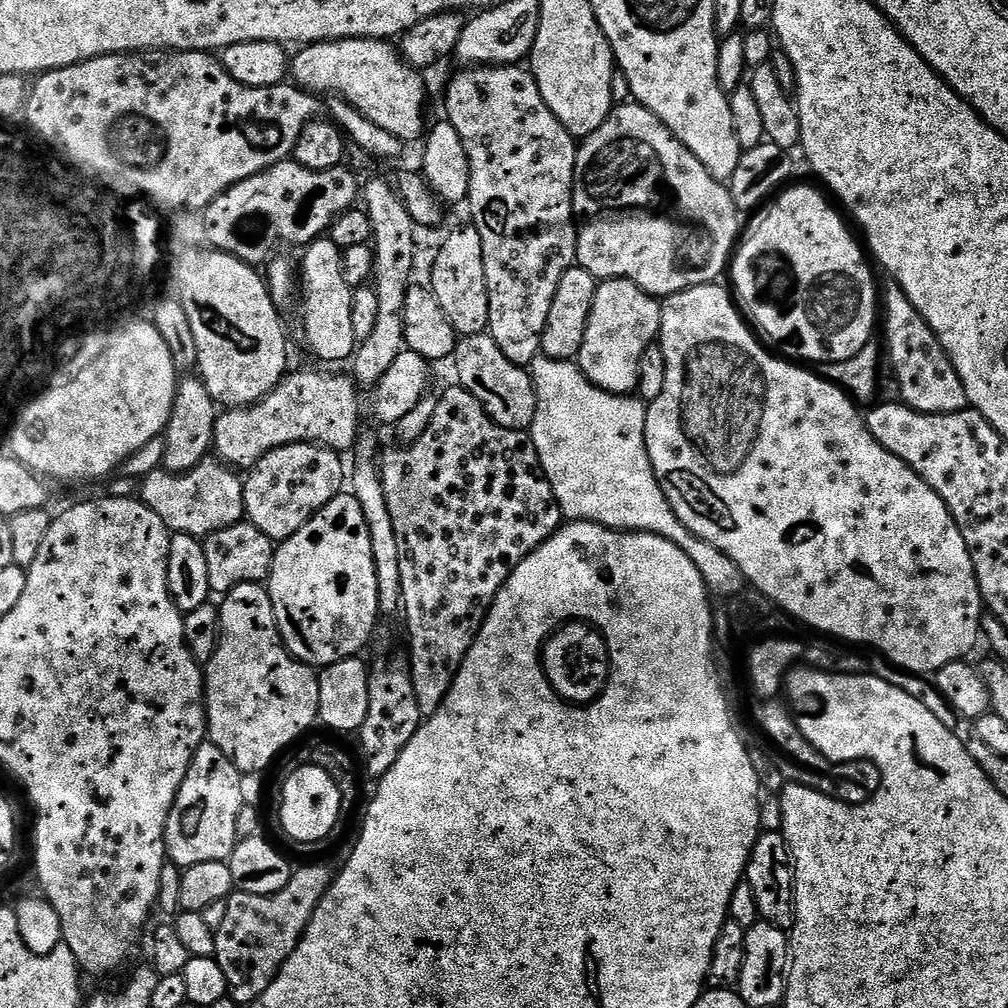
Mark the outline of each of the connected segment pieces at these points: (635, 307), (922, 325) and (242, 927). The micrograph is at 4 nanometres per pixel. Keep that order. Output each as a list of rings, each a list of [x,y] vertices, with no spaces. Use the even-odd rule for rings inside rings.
[[[606,280],[597,287],[586,338],[578,357],[581,370],[602,390],[616,396],[636,392],[642,354],[660,335],[662,304],[629,280]]]
[[[889,279],[887,283],[882,288],[882,328],[884,324],[884,336],[888,339],[886,356],[892,359],[892,368],[896,371],[899,399],[908,407],[926,414],[965,411],[969,407],[966,386],[962,386],[962,378],[958,378],[958,370],[954,370],[934,330],[930,330],[922,314],[918,314],[910,298],[906,298],[898,281]]]
[[[320,862],[308,863],[312,864],[306,865],[305,868],[297,867],[293,871],[290,882],[282,890],[278,890],[278,894],[267,896],[266,894],[246,894],[236,890],[223,905],[224,921],[216,928],[216,955],[214,958],[218,962],[218,966],[222,966],[222,974],[226,974],[228,996],[238,1006],[250,1006],[258,998],[262,998],[262,994],[266,994],[270,982],[274,982],[274,978],[280,973],[282,966],[290,958],[290,954],[294,954],[314,910],[318,910],[326,890],[332,885],[333,869],[323,868],[320,865],[323,863]]]

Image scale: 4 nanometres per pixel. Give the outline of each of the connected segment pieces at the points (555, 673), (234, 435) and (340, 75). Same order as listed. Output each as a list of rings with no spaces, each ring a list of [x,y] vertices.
[[[568,622],[549,637],[542,653],[544,673],[553,690],[574,706],[586,706],[603,692],[611,675],[611,652],[599,631],[586,622]]]
[[[289,371],[280,385],[257,404],[242,408],[229,407],[216,418],[214,430],[214,452],[225,464],[237,470],[250,470],[270,450],[287,444],[318,444],[333,450],[355,449],[362,428],[356,425],[356,391],[358,385],[351,375],[335,376],[332,372]]]
[[[317,40],[291,57],[290,76],[305,92],[340,96],[370,122],[390,130],[400,140],[419,141],[425,135],[424,103],[428,92],[417,69],[404,61],[388,40]]]

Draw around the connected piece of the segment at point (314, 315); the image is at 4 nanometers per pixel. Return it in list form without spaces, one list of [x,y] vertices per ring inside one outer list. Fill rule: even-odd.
[[[330,238],[315,240],[303,249],[304,261],[298,264],[298,280],[302,285],[302,300],[304,296],[304,336],[312,347],[312,352],[320,360],[344,360],[355,353],[358,341],[354,334],[352,318],[353,288],[344,277],[344,254],[341,248]]]

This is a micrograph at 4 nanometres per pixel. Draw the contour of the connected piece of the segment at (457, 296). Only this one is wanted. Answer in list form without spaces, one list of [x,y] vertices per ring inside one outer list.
[[[471,226],[452,232],[444,240],[436,261],[432,264],[430,287],[438,298],[438,306],[446,310],[450,326],[454,326],[457,337],[485,334],[488,331],[490,302],[486,290],[486,266],[482,254],[482,234]]]

